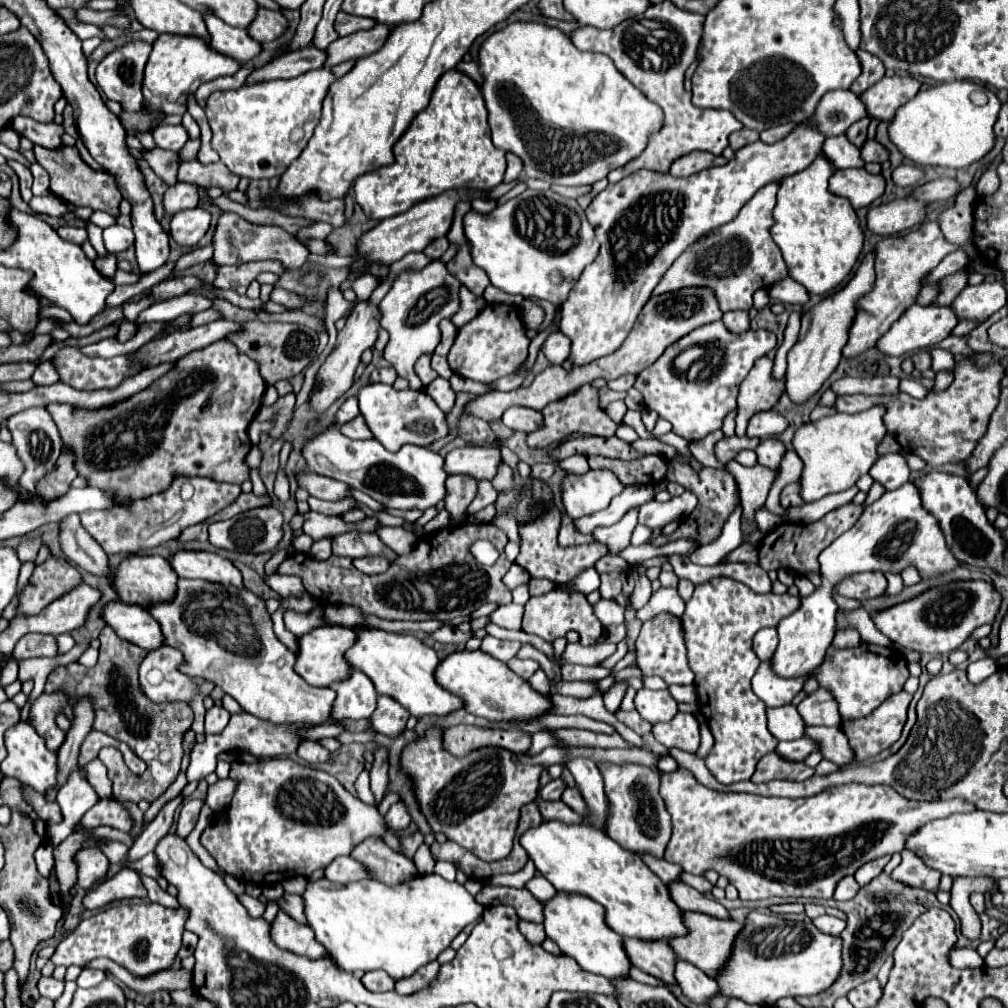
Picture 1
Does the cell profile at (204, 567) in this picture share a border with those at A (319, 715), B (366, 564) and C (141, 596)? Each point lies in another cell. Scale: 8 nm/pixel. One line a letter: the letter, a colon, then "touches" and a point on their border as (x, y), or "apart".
A: touches (211, 581)
B: apart
C: touches (173, 569)

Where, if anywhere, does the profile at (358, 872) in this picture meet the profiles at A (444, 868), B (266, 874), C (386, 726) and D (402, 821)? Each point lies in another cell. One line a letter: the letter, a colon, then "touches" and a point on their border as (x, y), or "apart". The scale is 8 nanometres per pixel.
A: apart
B: touches (336, 858)
C: apart
D: apart

